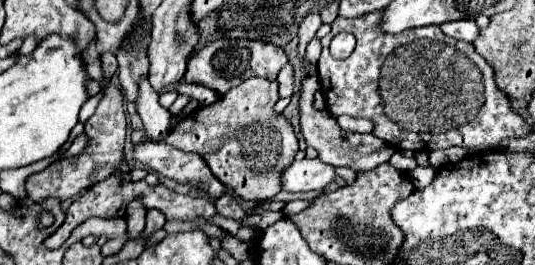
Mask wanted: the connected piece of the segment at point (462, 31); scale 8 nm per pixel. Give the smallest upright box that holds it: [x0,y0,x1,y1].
[441,19,479,43]

